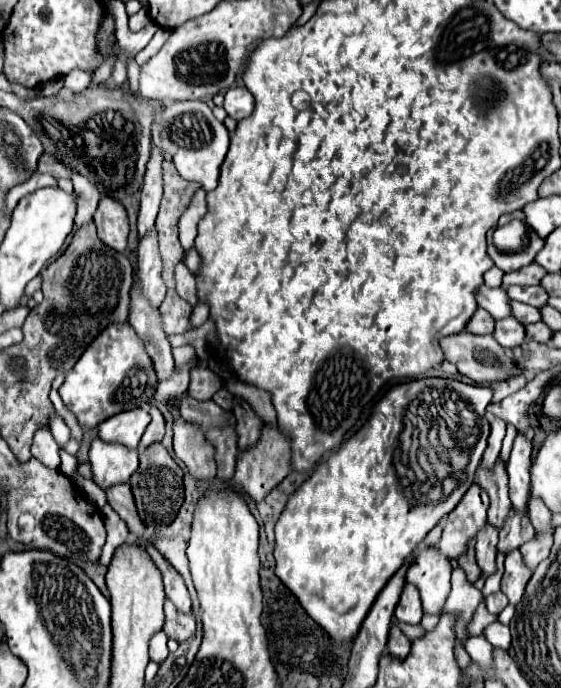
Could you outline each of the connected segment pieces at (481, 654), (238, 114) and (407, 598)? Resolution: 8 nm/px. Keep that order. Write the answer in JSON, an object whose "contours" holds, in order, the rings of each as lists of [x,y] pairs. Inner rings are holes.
{"contours":[[[[477,635],[477,637],[471,637],[467,643],[465,643],[465,649],[467,653],[471,655],[471,659],[475,663],[479,663],[483,669],[491,669],[493,667],[493,645],[485,639],[485,635]]],[[[245,87],[229,89],[225,95],[225,103],[223,103],[227,115],[237,119],[237,121],[245,119],[245,115],[249,115],[253,111],[253,105],[255,105],[253,95]]],[[[407,583],[401,591],[397,609],[395,609],[395,617],[401,623],[419,623],[423,617],[423,607],[421,607],[421,599],[419,599],[419,589],[413,583]]]]}

